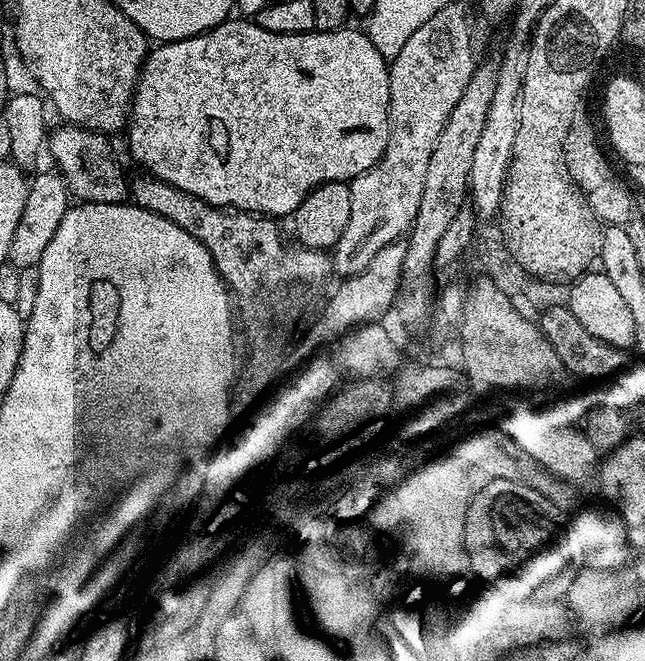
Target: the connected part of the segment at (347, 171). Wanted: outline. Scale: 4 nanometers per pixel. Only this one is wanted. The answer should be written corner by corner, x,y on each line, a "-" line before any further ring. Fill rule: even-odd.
229,18
197,36
187,36
181,40
160,42
144,57
140,65
140,78
136,91
132,93
130,111
126,117
128,132
128,152
141,164
150,176
170,182
188,194
202,198
207,204
219,208
231,208
237,212
259,212
273,218
291,217
296,207
306,198
310,189
324,184
327,180
351,181
352,177
365,172
380,160
388,141
388,103
390,102
389,61
384,59
363,31
355,32
351,26
317,30
302,34
274,34
262,30
248,18

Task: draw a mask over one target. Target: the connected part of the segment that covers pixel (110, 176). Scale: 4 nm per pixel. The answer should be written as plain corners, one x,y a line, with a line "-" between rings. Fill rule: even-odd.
67,122
59,125
47,137
48,152
56,159
55,171
63,176
68,183
69,193
77,201
91,202
94,204
119,204
125,199
130,184
120,173
116,165
116,156
108,145
109,137
103,132
92,132
88,128
80,128
76,124

